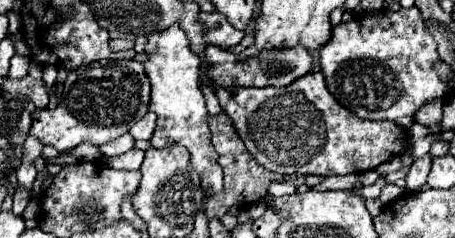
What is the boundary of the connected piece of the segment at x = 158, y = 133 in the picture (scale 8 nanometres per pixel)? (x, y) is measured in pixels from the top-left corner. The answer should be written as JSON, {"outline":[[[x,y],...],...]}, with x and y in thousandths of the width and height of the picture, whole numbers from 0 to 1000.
{"outline":[[[382,101],[365,118],[365,134],[343,134],[325,151],[321,218],[334,227],[316,261],[316,294],[334,353],[334,420],[330,462],[347,479],[343,546],[330,580],[338,622],[360,622],[365,605],[396,605],[404,613],[422,655],[422,706],[440,739],[440,773],[448,798],[448,832],[457,832],[466,807],[488,807],[488,706],[479,689],[479,639],[466,605],[466,563],[457,538],[457,462],[453,462],[453,412],[440,378],[440,244],[426,235],[418,210],[418,176],[409,134]]]}

